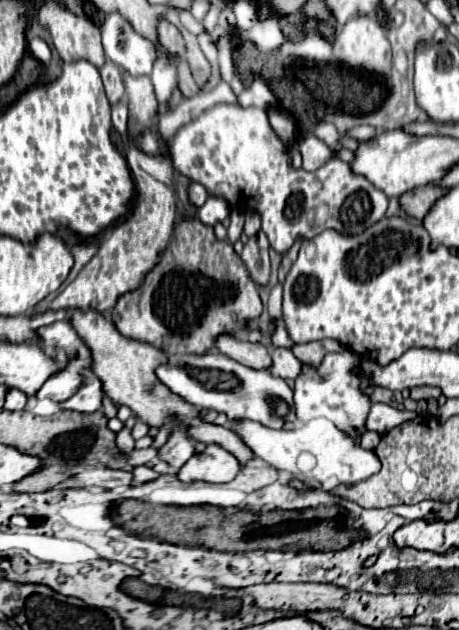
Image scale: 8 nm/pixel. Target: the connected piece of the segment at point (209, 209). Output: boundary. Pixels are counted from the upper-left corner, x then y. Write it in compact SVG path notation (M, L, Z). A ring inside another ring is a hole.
M209 199L209 203L205 203L199 211L197 211L197 217L205 223L205 225L215 225L219 219L217 219L217 199Z

